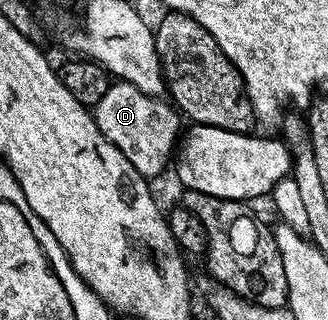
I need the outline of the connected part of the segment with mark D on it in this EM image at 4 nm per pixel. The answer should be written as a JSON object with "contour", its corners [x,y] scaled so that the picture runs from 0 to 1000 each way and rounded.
{"contour":[[[345,256],[280,353],[314,431],[354,456],[430,550],[470,556],[518,522],[558,391],[543,341],[512,309],[451,300],[378,256]]]}

